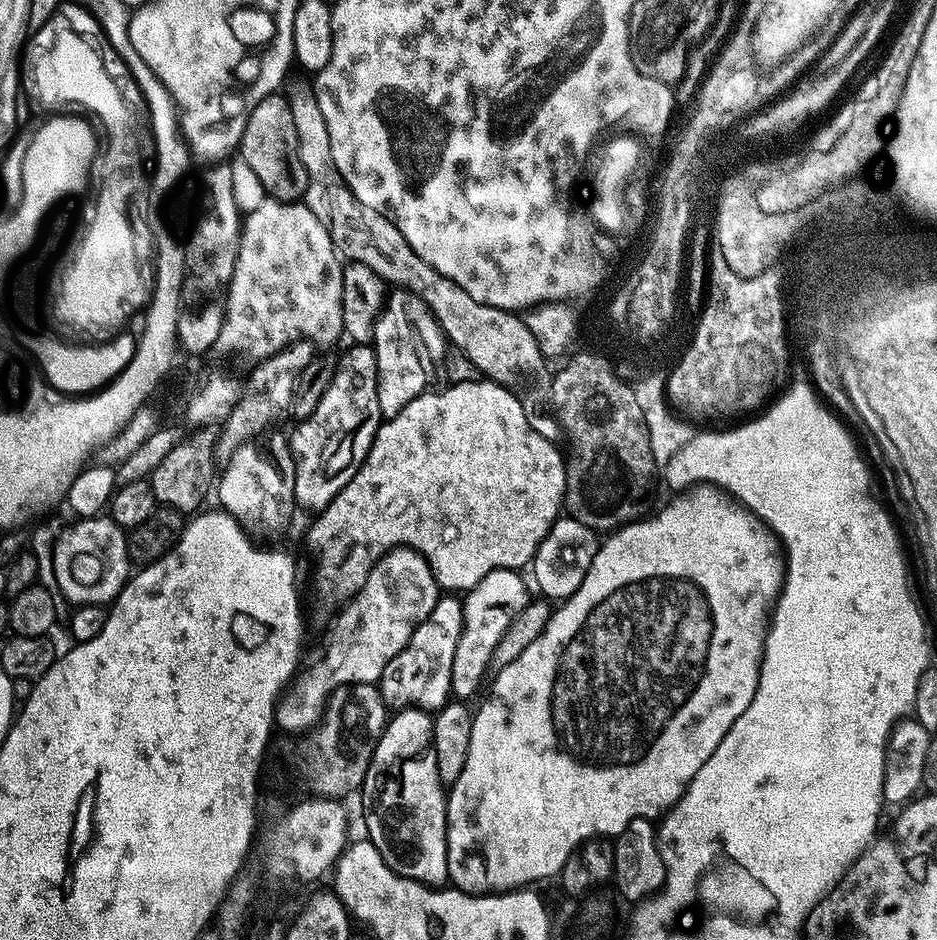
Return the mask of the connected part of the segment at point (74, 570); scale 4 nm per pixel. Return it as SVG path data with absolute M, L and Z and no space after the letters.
M101 514L91 518L80 518L73 528L68 528L51 545L53 570L57 576L59 595L68 599L72 606L82 604L111 605L117 594L130 579L130 561L128 559L128 537L125 529L117 526L107 515Z

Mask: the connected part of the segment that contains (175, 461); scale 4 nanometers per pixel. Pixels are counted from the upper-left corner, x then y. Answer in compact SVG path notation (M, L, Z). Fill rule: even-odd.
M200 426L197 432L192 432L188 437L177 439L175 446L158 462L158 466L150 475L150 483L156 495L157 505L173 508L181 514L192 514L201 507L200 503L208 496L208 491L213 491L214 453L216 450L217 429L212 426Z

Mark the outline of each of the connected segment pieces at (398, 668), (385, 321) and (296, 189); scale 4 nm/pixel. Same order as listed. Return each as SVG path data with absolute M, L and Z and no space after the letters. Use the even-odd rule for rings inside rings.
M444 594L441 595L440 601L434 606L434 610L430 615L428 615L424 621L416 627L414 630L414 634L410 638L410 642L408 645L402 649L394 658L390 658L390 662L386 666L386 670L382 670L382 674L380 675L378 681L378 687L380 690L380 697L382 698L382 702L384 703L385 709L388 710L399 710L402 708L422 708L425 710L439 710L444 707L445 704L449 703L450 693L452 691L452 687L450 686L450 670L454 666L454 650L458 650L458 638L462 632L462 626L464 625L464 606L463 603L459 599L455 600L455 595L452 594Z
M396 290L387 297L384 311L376 324L376 373L378 374L378 406L381 417L391 418L414 398L429 391L438 376L438 360L432 357L432 348L446 344L436 317L429 312L426 302L413 292Z
M283 95L264 96L262 102L254 106L248 115L244 133L240 139L238 156L256 175L256 180L265 188L267 195L281 202L296 202L306 190L308 175L298 154L298 130L294 130L294 114L290 114L290 106Z

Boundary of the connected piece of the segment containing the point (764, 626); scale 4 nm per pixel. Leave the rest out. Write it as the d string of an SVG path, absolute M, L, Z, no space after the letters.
M700 482L673 496L676 497L660 513L657 511L645 519L636 521L631 526L613 531L601 543L586 578L582 578L582 586L578 586L578 590L574 590L574 594L553 611L546 630L542 630L542 634L538 638L534 638L534 642L530 642L530 646L526 646L526 650L522 650L522 654L518 654L518 658L514 658L514 662L510 662L510 666L495 673L493 680L496 681L492 684L492 693L489 694L488 701L480 709L478 707L475 709L472 718L472 733L470 734L470 754L466 758L466 766L462 766L462 774L458 774L458 782L450 785L450 791L446 796L448 805L448 880L460 891L473 894L499 894L523 889L525 886L530 886L534 880L544 880L547 876L559 877L566 858L570 858L570 854L576 851L584 841L596 837L615 838L620 832L626 830L627 824L634 818L639 816L656 818L667 813L673 804L679 802L680 795L688 787L694 774L698 774L698 770L702 770L706 758L710 758L710 754L714 754L714 750L718 750L718 742L722 742L726 730L730 730L730 726L734 726L734 722L744 713L746 706L750 706L760 677L760 662L764 658L764 646L770 629L770 613L780 599L786 577L786 556L782 551L781 541L755 512L745 507L735 496L725 492L715 483Z

